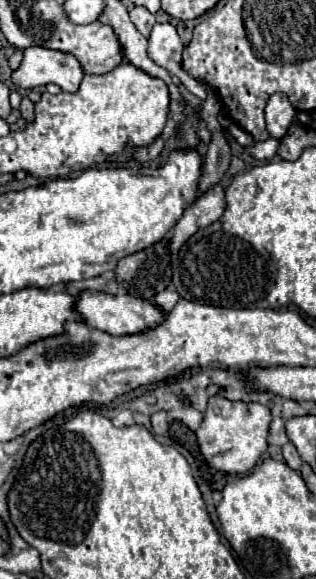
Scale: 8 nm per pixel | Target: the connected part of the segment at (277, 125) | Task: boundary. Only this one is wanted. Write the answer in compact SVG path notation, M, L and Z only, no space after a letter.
M272 94L266 104L266 128L272 138L282 138L294 122L296 110L286 94Z

